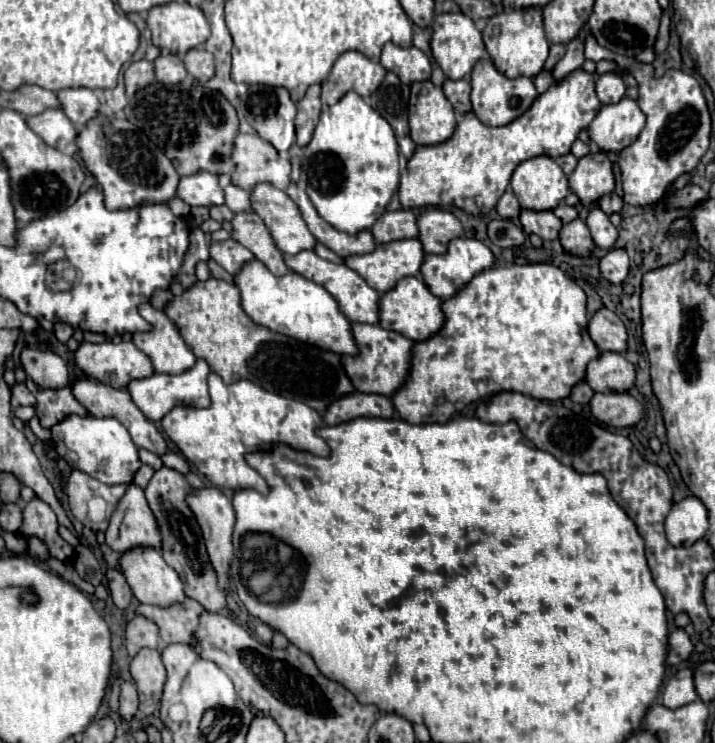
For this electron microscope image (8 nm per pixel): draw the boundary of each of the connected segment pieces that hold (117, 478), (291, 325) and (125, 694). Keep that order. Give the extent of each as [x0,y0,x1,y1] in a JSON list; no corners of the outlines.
[[50,414,142,484],[234,260,356,354],[120,682,138,722]]

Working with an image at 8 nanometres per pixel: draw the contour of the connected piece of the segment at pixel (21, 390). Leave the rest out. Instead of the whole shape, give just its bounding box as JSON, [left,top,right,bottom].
[12,382,36,406]

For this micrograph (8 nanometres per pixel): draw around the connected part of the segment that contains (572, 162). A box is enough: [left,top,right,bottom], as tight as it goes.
[556,154,578,176]

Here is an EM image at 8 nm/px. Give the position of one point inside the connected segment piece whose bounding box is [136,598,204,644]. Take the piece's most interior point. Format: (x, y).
(177, 622)

